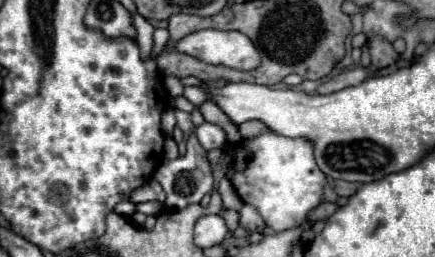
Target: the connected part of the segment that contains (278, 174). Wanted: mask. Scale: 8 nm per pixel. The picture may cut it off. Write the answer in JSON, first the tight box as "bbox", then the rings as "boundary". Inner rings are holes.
{"bbox":[233,131,325,233],"boundary":[[[267,131],[257,139],[239,143],[237,161],[247,161],[245,171],[237,171],[233,177],[233,187],[237,195],[259,209],[261,217],[277,233],[285,229],[299,227],[307,213],[321,203],[325,175],[313,159],[313,145],[307,139],[285,139]]]}

